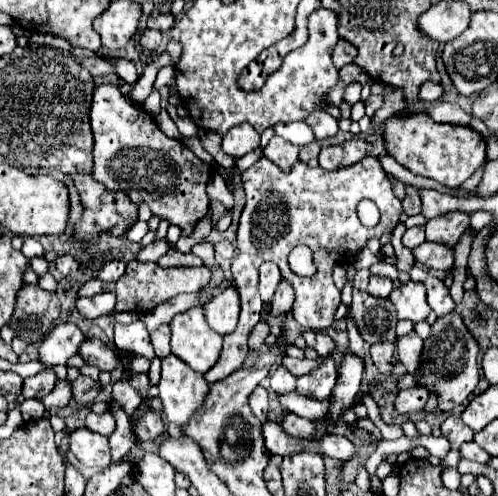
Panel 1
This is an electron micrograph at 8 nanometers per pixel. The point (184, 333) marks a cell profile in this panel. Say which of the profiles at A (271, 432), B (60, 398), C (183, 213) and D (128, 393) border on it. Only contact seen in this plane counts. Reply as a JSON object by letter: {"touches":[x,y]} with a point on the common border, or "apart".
{"A":"apart","B":"apart","C":"apart","D":"apart"}

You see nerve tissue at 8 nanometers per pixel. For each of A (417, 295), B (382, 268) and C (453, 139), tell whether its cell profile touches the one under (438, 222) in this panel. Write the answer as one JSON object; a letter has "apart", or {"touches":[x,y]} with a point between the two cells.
{"A":"apart","B":"apart","C":"apart"}

